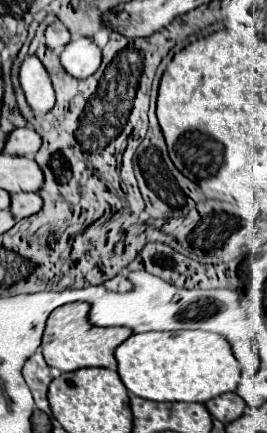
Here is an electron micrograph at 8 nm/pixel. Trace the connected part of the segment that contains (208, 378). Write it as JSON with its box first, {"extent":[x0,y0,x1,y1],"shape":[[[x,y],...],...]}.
{"extent":[115,329,241,403],"shape":[[[202,329],[135,333],[115,349],[115,359],[127,391],[149,401],[207,403],[221,393],[236,393],[241,379],[239,363],[227,339]]]}

